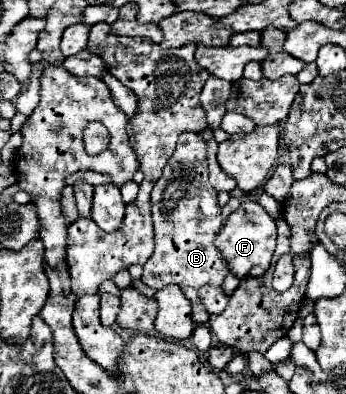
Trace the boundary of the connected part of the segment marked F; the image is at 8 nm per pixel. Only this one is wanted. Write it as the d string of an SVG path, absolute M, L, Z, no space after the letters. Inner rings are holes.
M243 201L243 205L223 221L215 239L215 247L227 261L229 271L237 279L245 279L245 277L259 277L269 269L275 251L275 241L277 241L275 221L265 213L265 209L259 203Z

